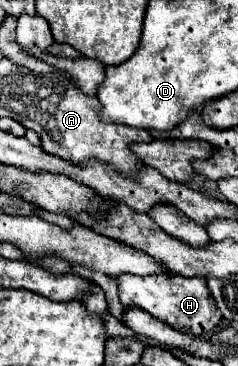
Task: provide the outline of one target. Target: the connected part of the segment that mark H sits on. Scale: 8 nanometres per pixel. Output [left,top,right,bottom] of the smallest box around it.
[118,276,222,334]

